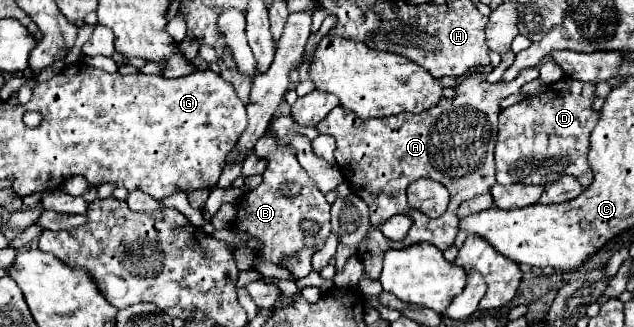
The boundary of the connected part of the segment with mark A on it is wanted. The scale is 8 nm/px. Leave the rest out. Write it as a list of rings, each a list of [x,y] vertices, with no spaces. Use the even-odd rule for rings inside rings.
[[[537,68],[523,70],[513,82],[493,82],[491,84],[491,82],[483,82],[483,80],[469,76],[457,86],[457,96],[453,100],[443,98],[435,108],[431,108],[423,114],[417,114],[417,116],[413,116],[409,112],[401,112],[401,114],[389,116],[389,118],[367,118],[367,120],[363,120],[357,114],[353,114],[351,110],[337,106],[333,112],[327,114],[327,118],[323,118],[317,124],[317,130],[321,134],[331,134],[337,140],[335,152],[337,152],[337,162],[345,174],[345,180],[351,182],[353,194],[363,198],[369,206],[371,228],[369,228],[367,236],[363,238],[363,242],[359,244],[359,250],[357,250],[357,258],[361,260],[369,278],[379,278],[381,266],[383,266],[383,254],[389,248],[407,248],[407,246],[417,244],[417,242],[431,242],[439,250],[447,250],[449,246],[453,246],[455,236],[459,232],[459,218],[457,218],[459,204],[463,204],[465,200],[469,200],[477,194],[487,194],[491,190],[491,186],[495,184],[493,150],[495,150],[495,138],[497,138],[497,116],[501,112],[499,102],[503,98],[507,98],[509,94],[519,92],[525,82],[531,82],[535,78],[537,78]],[[419,178],[437,180],[451,192],[451,204],[441,218],[429,218],[423,212],[409,208],[407,186]],[[395,214],[405,214],[413,220],[407,236],[401,242],[385,238],[383,232],[377,228]]]

